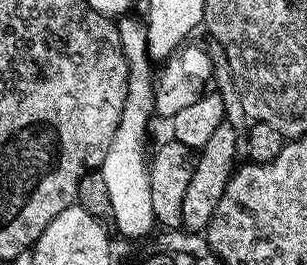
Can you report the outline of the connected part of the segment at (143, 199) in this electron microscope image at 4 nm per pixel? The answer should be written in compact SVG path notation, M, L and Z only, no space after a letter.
M121 21L119 23L118 29L120 32L120 42L124 45L124 55L126 56L126 60L128 61L128 92L126 94L126 104L122 108L120 123L118 124L118 128L114 132L114 140L110 144L110 148L106 152L106 156L104 157L104 161L102 163L102 173L104 179L106 180L106 189L108 189L108 191L110 192L110 208L112 209L111 221L113 223L116 222L117 228L120 229L126 237L142 238L141 240L144 240L153 233L154 227L157 225L156 217L154 216L154 208L150 204L150 180L148 179L149 163L146 161L146 154L144 158L144 141L146 141L148 138L148 121L150 121L151 118L154 118L154 103L152 100L152 91L154 89L154 70L151 70L151 68L148 67L148 65L150 65L150 59L148 56L148 31L146 29L145 23L143 21L124 23Z

